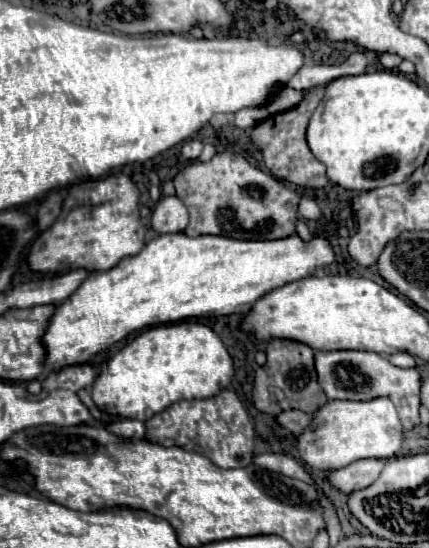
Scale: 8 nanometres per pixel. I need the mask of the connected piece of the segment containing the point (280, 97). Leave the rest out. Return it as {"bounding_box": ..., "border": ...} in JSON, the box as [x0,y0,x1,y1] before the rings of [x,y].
{"bounding_box":[265,87,303,115],"border":[[[283,87],[281,91],[277,91],[277,93],[267,101],[265,107],[267,107],[267,111],[269,111],[271,115],[275,115],[275,113],[283,113],[283,111],[295,107],[301,99],[303,99],[303,93],[301,93],[301,91],[295,91],[295,89],[291,89],[291,87]]]}

